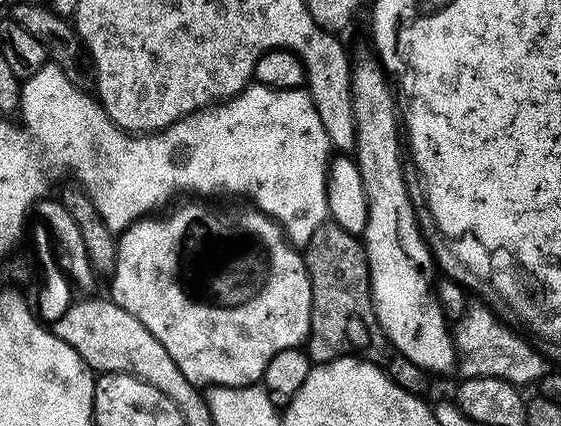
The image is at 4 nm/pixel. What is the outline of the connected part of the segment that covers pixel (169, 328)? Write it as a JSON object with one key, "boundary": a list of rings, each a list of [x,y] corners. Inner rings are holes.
{"boundary":[[[190,199],[187,205],[182,205],[171,217],[158,217],[162,215],[146,215],[135,220],[134,224],[122,230],[117,238],[118,258],[114,268],[114,276],[109,280],[109,296],[128,315],[136,315],[156,339],[160,339],[162,346],[172,355],[172,359],[184,371],[186,377],[199,387],[218,385],[217,387],[245,387],[261,382],[266,375],[266,368],[276,355],[285,349],[297,349],[307,344],[312,333],[314,319],[314,296],[312,283],[306,270],[305,256],[295,246],[291,245],[285,232],[276,227],[264,213],[259,213],[257,208],[250,209],[217,209],[214,205],[205,205],[205,200]]]}

